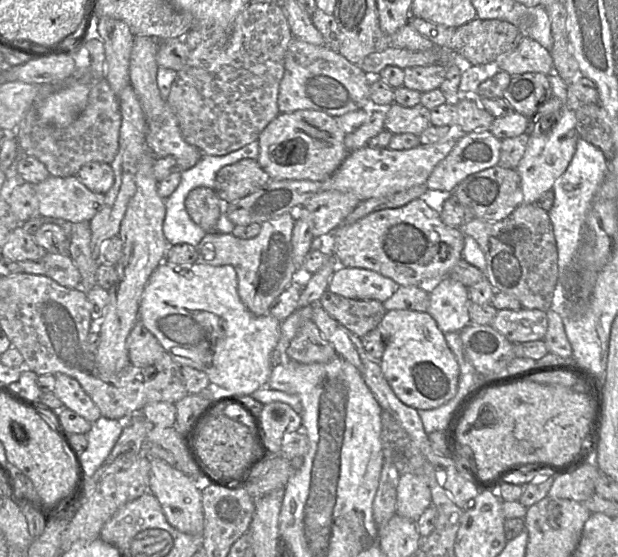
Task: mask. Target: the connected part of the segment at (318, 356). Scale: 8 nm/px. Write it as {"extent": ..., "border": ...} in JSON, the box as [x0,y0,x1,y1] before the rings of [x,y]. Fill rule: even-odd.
{"extent":[286,320,338,364],"border":[[[312,320],[301,324],[286,354],[290,359],[304,364],[327,363],[338,356],[332,344],[324,339]]]}

